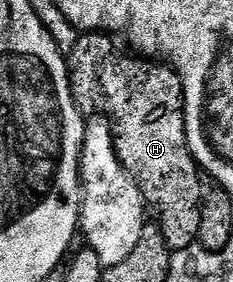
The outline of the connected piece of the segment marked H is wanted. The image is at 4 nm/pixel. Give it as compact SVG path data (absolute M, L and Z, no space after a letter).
M84 33L79 36L81 39L73 45L71 67L70 67L70 86L72 88L73 96L81 104L84 103L88 107L97 107L99 114L107 118L112 127L112 138L116 140L116 155L120 159L120 163L123 165L125 171L127 171L129 177L136 182L140 195L144 198L147 210L156 214L156 219L160 222L158 227L159 234L164 236L164 242L168 244L169 248L191 248L193 244L197 242L197 235L199 233L200 216L202 212L202 192L200 193L200 179L202 175L199 170L192 168L192 161L194 162L194 155L190 147L190 131L184 124L184 95L183 87L181 84L180 76L176 74L171 66L165 65L160 61L145 61L140 57L133 57L131 54L119 55L116 52L113 36L107 33Z

